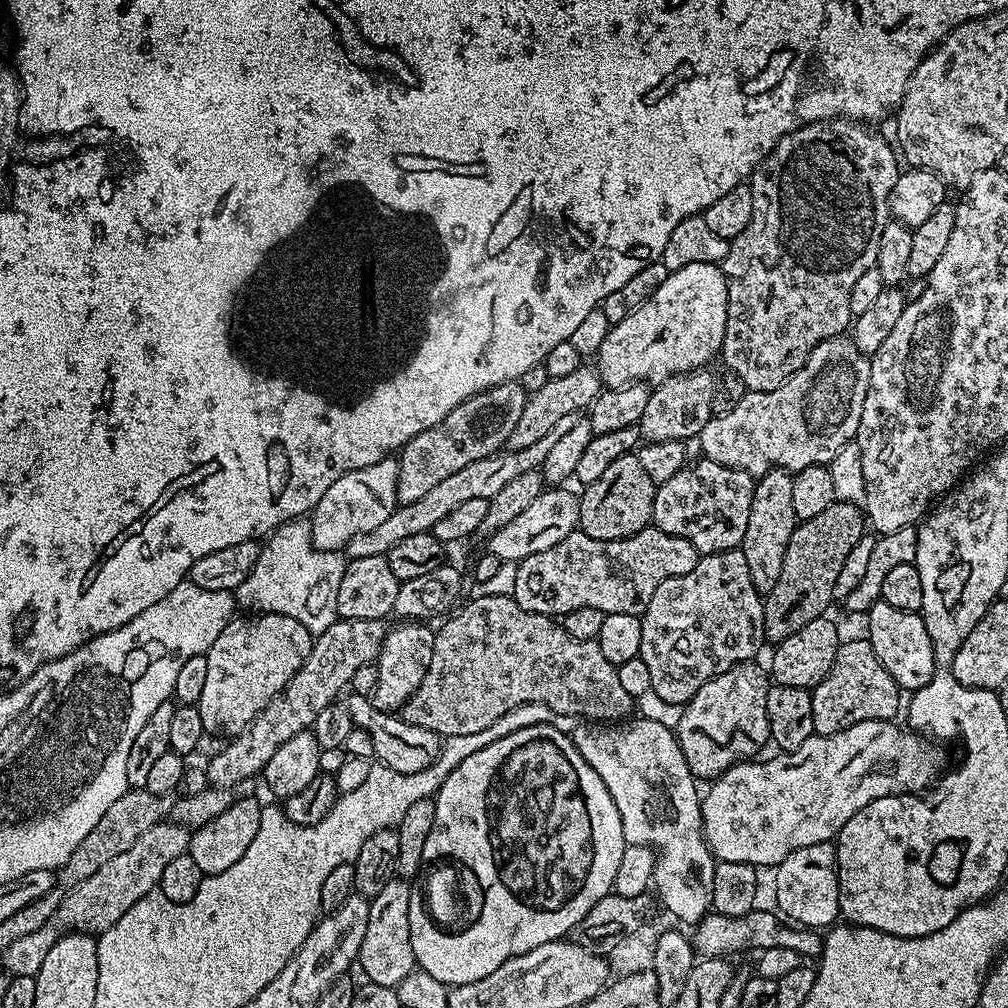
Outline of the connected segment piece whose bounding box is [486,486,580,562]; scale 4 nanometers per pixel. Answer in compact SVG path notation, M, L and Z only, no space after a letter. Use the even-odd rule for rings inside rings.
M548 486L530 502L527 510L522 510L518 518L506 522L498 531L487 537L487 551L495 554L501 561L517 562L530 558L530 554L542 554L550 546L558 546L572 532L580 527L580 496L572 493L568 486Z

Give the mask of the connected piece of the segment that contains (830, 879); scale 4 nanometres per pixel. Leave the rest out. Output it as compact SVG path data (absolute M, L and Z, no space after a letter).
M829 842L802 846L802 850L794 850L780 864L775 865L776 872L776 904L789 916L789 921L803 926L805 929L824 930L837 923L840 916L840 873L836 866L836 845Z

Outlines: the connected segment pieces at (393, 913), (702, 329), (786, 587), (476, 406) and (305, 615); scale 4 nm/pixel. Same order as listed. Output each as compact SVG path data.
M393 878L379 891L378 895L371 897L368 909L370 918L366 922L366 935L362 937L362 946L358 957L358 968L364 971L363 979L369 984L390 986L396 988L417 967L414 946L410 942L410 898L413 885L407 879Z
M690 262L682 270L669 272L666 282L654 290L654 294L630 318L612 325L594 357L594 367L600 373L601 385L608 388L624 388L637 382L659 382L680 372L695 372L708 366L712 359L721 355L726 334L728 313L728 280L720 264Z
M841 500L826 506L815 518L797 523L794 534L790 534L790 546L786 546L786 558L782 558L782 574L778 574L774 590L763 597L765 641L781 644L790 634L829 611L827 608L834 603L834 582L838 582L838 573L858 538L865 534L865 513L857 505Z
M518 382L487 388L454 406L442 422L410 438L410 442L398 453L397 505L418 502L418 498L422 498L433 486L438 486L438 482L450 478L450 474L470 466L470 462L478 462L478 458L494 456L501 451L507 445L510 434L514 434L518 418L522 418L528 397L529 393Z
M304 518L281 524L267 537L266 543L246 582L235 589L239 607L260 607L265 613L296 619L313 634L325 632L338 618L338 586L346 567L345 557L339 551L316 549L311 540L311 523Z

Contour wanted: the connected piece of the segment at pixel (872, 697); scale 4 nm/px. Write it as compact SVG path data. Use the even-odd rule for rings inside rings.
M866 638L845 639L841 643L834 666L830 666L830 674L822 678L817 688L811 689L811 694L817 736L829 736L867 720L892 720L895 712L902 708L902 690L894 678L890 678L886 666L878 662L878 654L874 654L872 644Z

